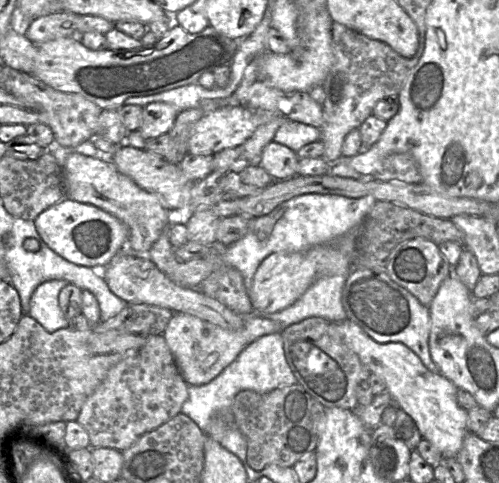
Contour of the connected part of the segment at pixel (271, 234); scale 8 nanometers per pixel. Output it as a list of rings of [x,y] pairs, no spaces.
[[[319,193],[295,196],[281,203],[267,215],[250,219],[246,235],[227,246],[222,260],[242,274],[250,296],[254,275],[266,257],[275,252],[304,251],[316,245],[329,243],[355,230],[376,201],[371,195],[360,198]]]

